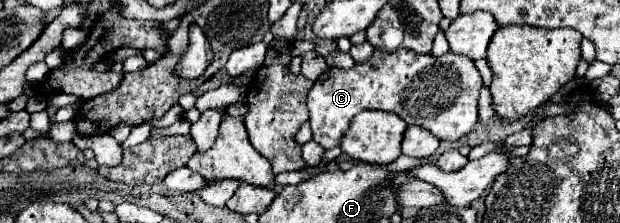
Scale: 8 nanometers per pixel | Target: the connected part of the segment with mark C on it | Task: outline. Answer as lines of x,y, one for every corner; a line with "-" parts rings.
375,50
367,62
355,64
351,70
331,68
313,84
307,96
313,140
323,148
339,146
351,120
361,110
385,110
401,116
411,126
415,124
433,132
439,140
457,142
479,120
477,102
481,88
481,74
469,58
459,58
451,52
435,58
411,50
397,50
393,54

